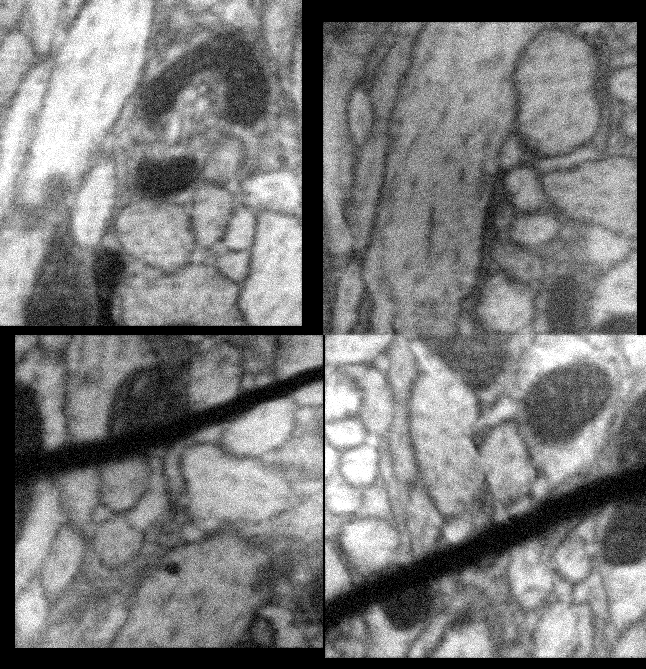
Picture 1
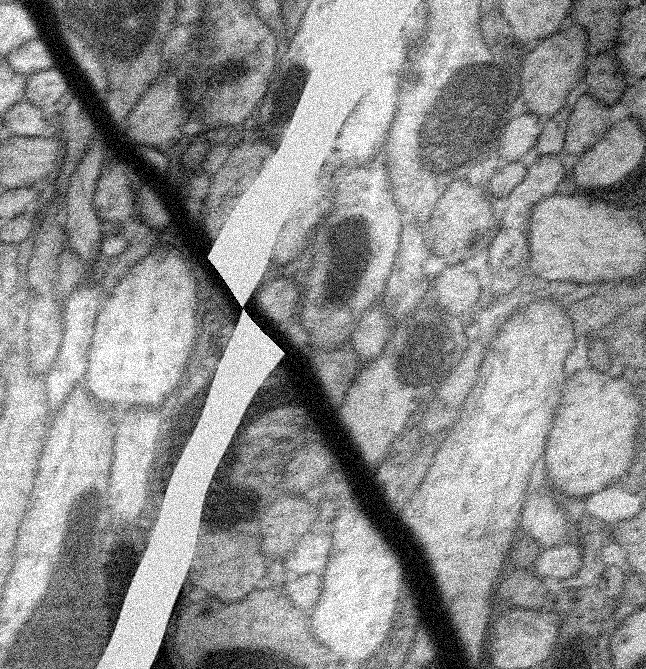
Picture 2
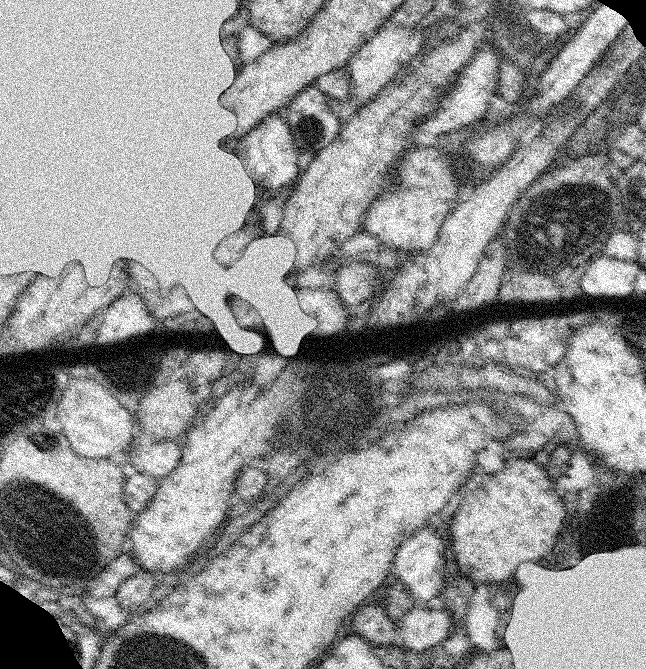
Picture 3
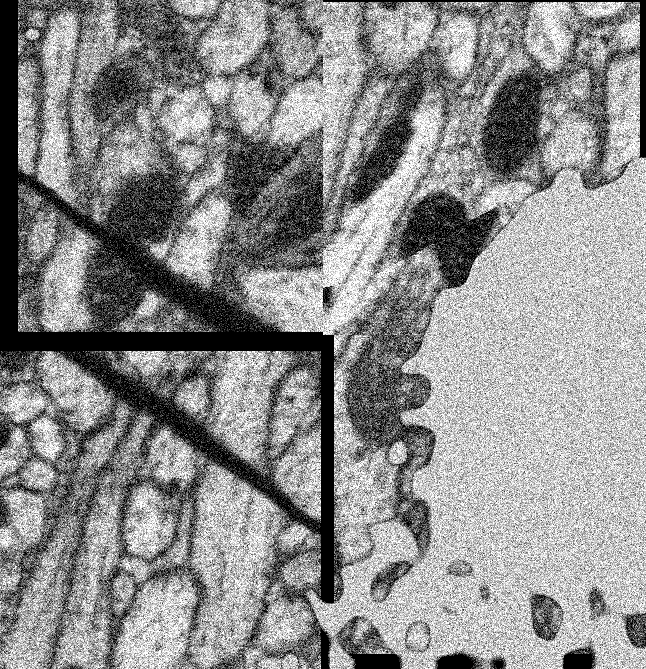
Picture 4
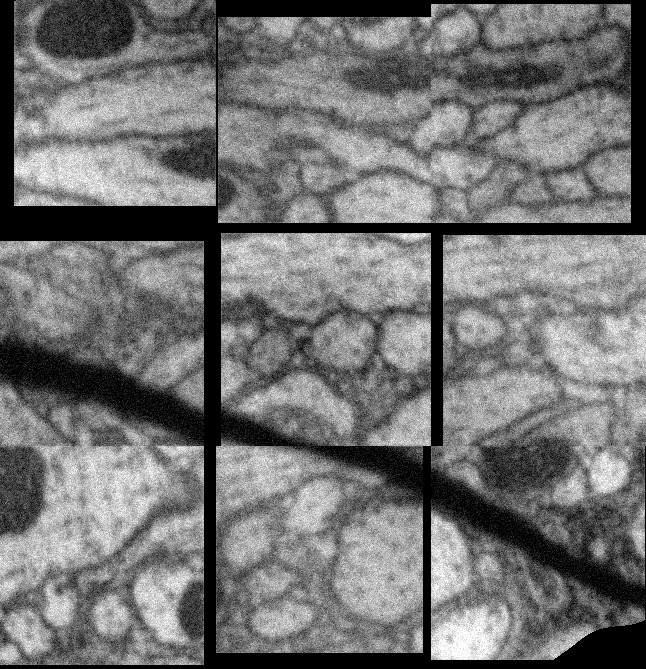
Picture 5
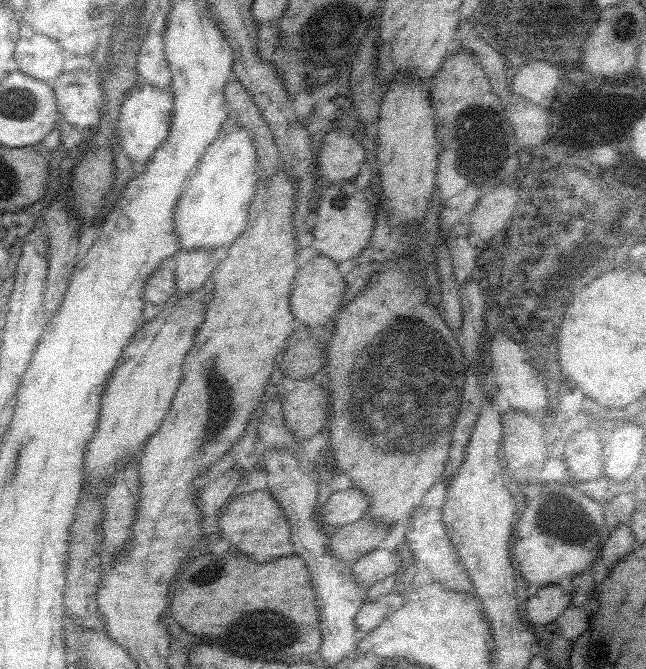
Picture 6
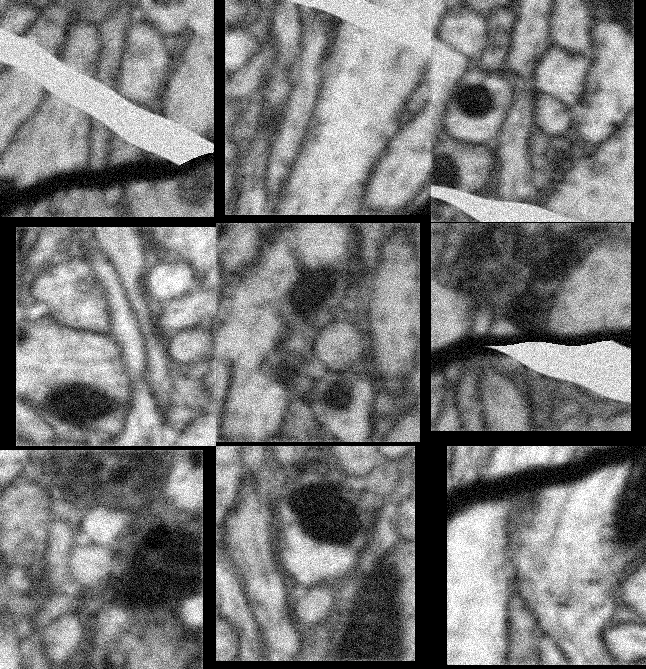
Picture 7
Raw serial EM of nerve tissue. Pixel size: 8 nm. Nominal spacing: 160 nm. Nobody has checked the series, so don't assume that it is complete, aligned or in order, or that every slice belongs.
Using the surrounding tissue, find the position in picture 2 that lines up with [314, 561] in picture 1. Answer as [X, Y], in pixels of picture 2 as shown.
[638, 297]

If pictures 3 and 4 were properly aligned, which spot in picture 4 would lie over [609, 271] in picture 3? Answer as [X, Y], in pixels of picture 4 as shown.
[177, 115]

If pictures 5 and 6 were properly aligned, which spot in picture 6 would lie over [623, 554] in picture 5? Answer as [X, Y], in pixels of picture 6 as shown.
[610, 98]

